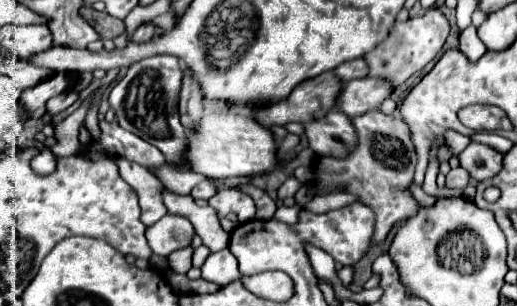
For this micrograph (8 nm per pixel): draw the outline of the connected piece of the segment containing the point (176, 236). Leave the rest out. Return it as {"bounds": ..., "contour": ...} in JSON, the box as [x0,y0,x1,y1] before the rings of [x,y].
{"bounds":[147,215,193,257],"contour":[[[165,215],[161,221],[147,229],[147,241],[153,253],[167,257],[171,251],[191,245],[193,225],[179,215]]]}

